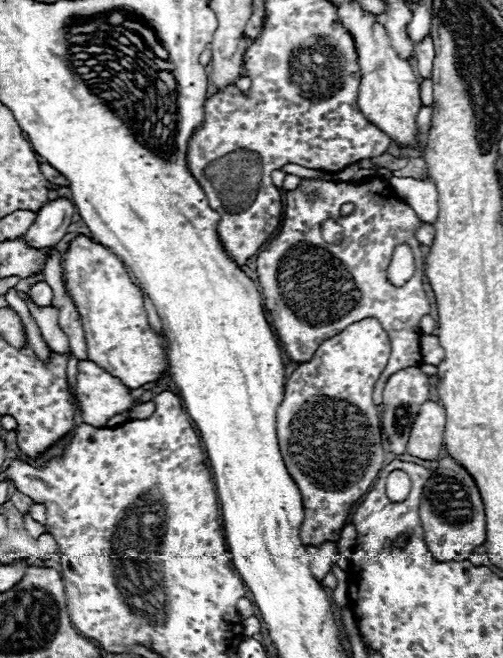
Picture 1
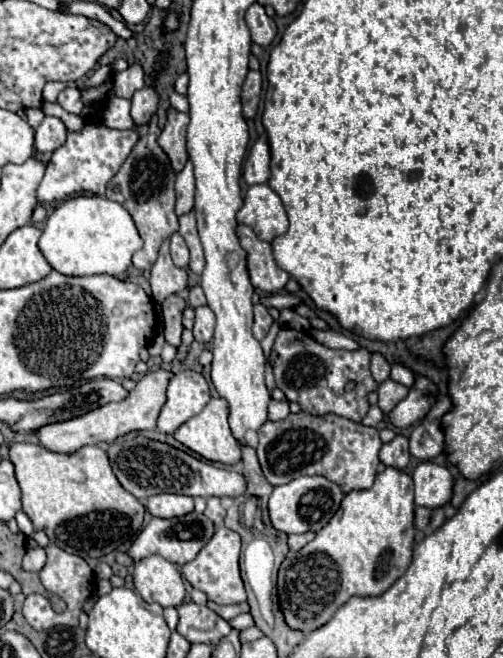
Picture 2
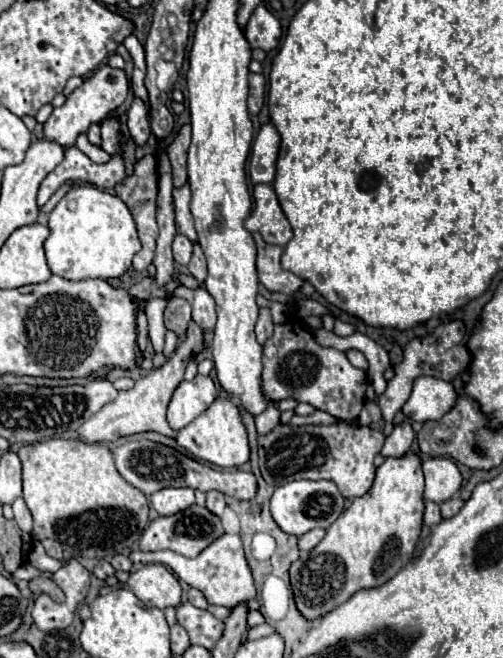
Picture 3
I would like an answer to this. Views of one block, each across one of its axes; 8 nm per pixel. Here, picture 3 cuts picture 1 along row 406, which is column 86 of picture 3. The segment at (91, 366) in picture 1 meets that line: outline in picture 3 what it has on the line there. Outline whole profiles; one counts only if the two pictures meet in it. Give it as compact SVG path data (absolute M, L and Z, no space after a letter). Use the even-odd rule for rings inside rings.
M100 66L94 76L86 78L80 88L76 88L64 106L54 108L50 118L44 122L44 138L50 142L58 142L62 148L68 148L76 142L78 134L86 132L92 122L100 122L108 114L112 114L128 96L128 78L124 70L116 70L110 66Z

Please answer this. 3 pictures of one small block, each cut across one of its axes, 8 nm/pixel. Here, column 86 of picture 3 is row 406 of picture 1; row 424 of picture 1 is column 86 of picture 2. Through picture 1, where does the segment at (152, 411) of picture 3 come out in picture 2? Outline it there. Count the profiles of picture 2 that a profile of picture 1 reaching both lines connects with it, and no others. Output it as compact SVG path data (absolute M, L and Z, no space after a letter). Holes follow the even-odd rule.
M154 370L148 372L136 388L130 392L128 398L122 402L110 402L106 406L100 406L96 410L90 410L78 418L64 420L64 422L54 422L46 424L36 430L36 436L40 444L56 454L72 454L74 450L88 446L88 444L98 444L98 442L114 442L118 436L124 436L134 430L152 430L156 428L156 418L158 410L162 408L162 402L166 402L166 382L172 378L172 372L168 370Z

